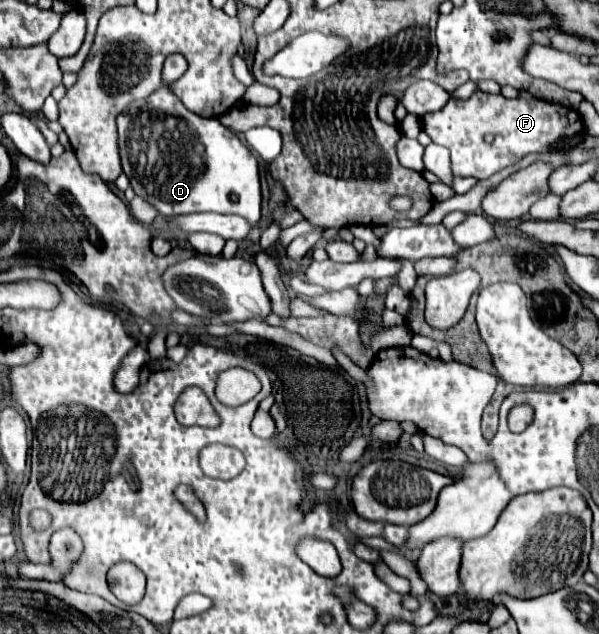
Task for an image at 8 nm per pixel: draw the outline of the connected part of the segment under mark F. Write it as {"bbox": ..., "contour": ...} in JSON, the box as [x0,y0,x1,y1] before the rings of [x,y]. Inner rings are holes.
{"bbox":[421,91,583,179],"contour":[[[475,91],[465,101],[451,97],[443,109],[425,113],[421,121],[423,131],[433,139],[433,143],[451,151],[453,175],[475,179],[489,179],[497,171],[519,163],[529,153],[549,151],[555,143],[563,145],[571,137],[571,131],[573,135],[583,133],[583,121],[579,121],[577,111],[571,115],[571,109],[533,97],[527,91],[521,91],[517,99],[483,91]],[[485,135],[493,135],[493,143],[485,143]]]}

